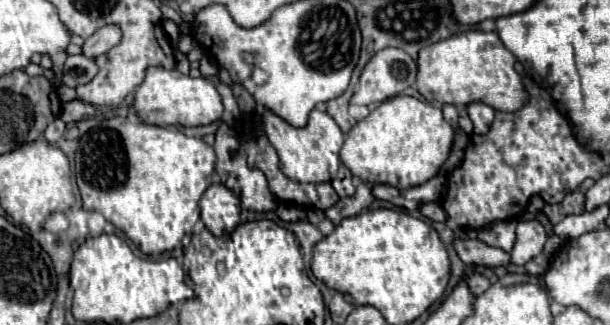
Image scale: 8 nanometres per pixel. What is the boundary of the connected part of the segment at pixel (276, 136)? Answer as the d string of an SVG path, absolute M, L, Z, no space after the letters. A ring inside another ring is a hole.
M262 110L262 126L270 140L270 144L276 148L280 158L280 170L300 184L308 182L330 182L336 178L338 166L340 166L340 148L344 144L344 134L340 126L334 122L334 118L328 112L312 110L308 124L304 128L294 128L280 116L276 116L270 110Z

